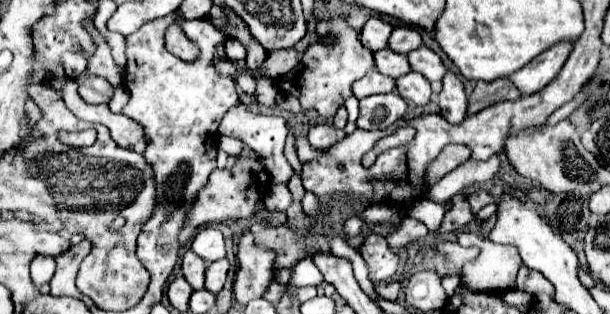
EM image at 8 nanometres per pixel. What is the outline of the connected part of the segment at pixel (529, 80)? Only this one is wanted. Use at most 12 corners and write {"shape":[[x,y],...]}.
{"shape":[[557,42],[509,78],[521,96],[539,92],[565,64],[571,42]]}

